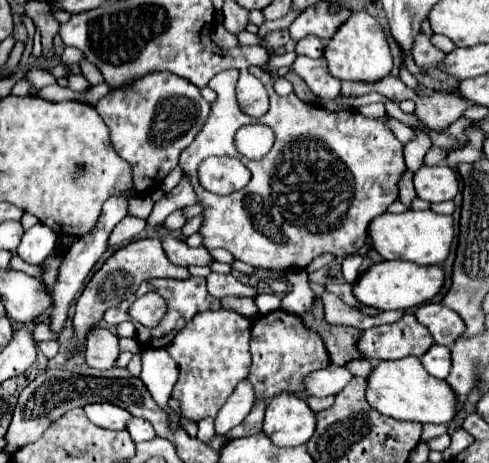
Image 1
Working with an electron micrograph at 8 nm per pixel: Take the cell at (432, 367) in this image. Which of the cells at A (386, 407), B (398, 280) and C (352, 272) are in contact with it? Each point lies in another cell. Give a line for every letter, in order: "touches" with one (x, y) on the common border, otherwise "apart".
A: touches (428, 372)
B: apart
C: apart

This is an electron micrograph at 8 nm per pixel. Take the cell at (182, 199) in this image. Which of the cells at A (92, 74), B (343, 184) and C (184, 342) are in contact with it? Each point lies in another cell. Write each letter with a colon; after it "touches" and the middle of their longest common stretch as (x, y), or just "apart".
A: apart
B: touches (192, 187)
C: apart

